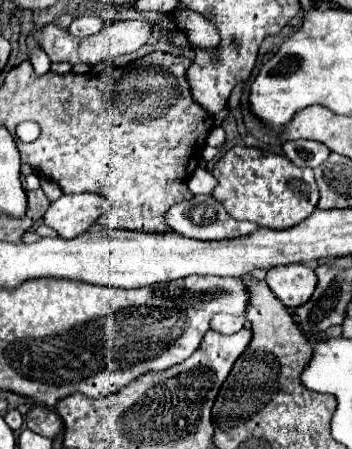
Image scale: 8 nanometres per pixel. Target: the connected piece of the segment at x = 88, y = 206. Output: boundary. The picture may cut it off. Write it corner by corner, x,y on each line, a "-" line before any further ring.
62,194
44,214
44,224
54,228
62,238
76,238
84,234
106,212
106,198
98,194

